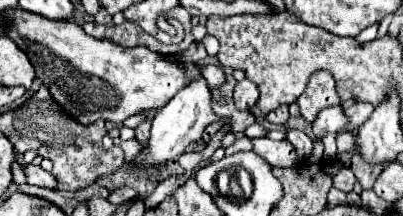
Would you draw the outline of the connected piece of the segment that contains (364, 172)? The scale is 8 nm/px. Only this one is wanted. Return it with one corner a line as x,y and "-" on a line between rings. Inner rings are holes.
356,152
356,154
352,156
350,168
352,168
354,176
360,180
362,188
372,188
374,182
376,182
376,178
378,178
378,174
384,170
382,164
366,164
366,160
362,158
360,152

